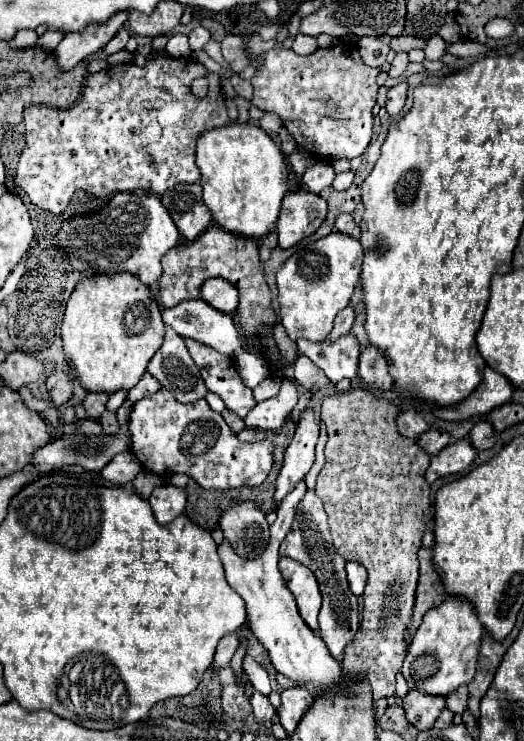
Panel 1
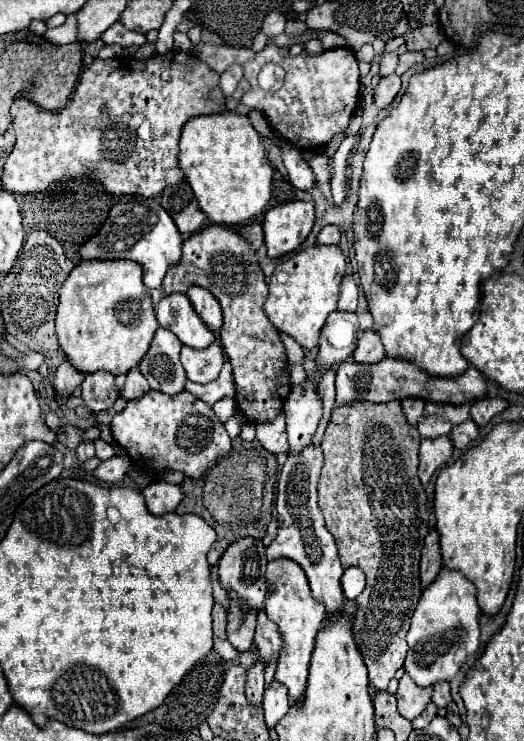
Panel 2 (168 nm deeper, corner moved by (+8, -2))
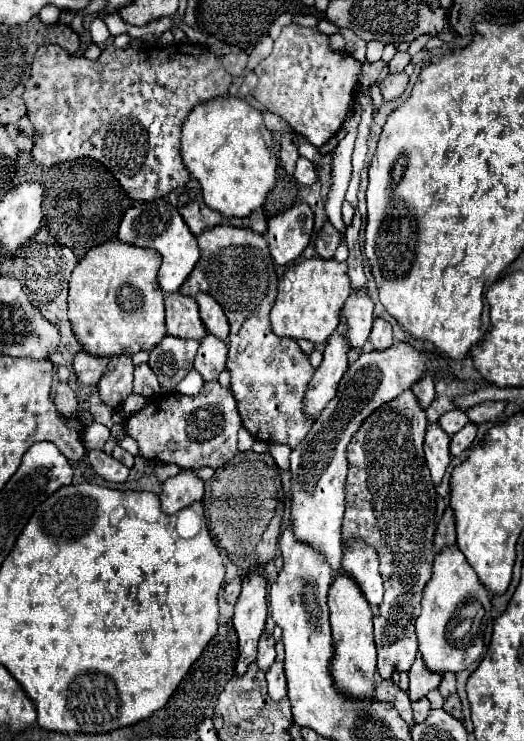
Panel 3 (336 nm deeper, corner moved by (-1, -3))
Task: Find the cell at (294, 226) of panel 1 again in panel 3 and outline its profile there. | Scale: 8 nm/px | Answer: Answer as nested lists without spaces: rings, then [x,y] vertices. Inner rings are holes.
[[[307,204],[293,206],[269,220],[267,244],[277,266],[295,260],[309,244],[313,232],[313,210]]]

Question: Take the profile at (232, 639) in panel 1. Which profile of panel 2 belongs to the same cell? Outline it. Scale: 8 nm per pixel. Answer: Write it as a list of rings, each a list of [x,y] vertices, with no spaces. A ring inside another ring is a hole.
[[[218,603],[214,605],[212,617],[214,617],[214,635],[220,639],[226,639],[226,613]]]

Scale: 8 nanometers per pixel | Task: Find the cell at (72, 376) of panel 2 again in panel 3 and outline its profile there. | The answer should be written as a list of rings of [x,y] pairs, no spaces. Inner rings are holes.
[[[85,350],[77,352],[75,360],[73,360],[73,370],[77,374],[79,384],[95,386],[99,382],[99,378],[103,376],[107,362],[109,362],[109,358],[105,358],[105,356],[93,356]]]

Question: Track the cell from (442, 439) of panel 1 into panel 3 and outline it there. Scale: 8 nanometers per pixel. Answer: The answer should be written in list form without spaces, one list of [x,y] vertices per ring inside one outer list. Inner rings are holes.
[[[449,410],[449,412],[445,412],[445,414],[439,418],[441,428],[443,428],[449,436],[457,434],[467,422],[469,422],[469,420],[467,420],[467,414],[461,412],[461,410]]]

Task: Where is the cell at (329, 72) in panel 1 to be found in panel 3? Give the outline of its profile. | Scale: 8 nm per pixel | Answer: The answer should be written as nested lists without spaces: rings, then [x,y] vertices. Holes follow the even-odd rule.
[[[289,24],[275,40],[271,56],[255,68],[259,84],[253,90],[253,98],[269,112],[287,120],[297,134],[319,148],[343,126],[359,72],[361,62],[347,52],[331,50],[329,36],[321,34],[317,28]]]

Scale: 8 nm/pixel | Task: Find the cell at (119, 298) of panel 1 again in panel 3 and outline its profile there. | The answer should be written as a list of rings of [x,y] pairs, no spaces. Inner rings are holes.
[[[107,240],[93,246],[75,266],[69,280],[69,320],[89,354],[117,356],[151,350],[165,334],[165,292],[157,282],[161,256],[155,250]]]

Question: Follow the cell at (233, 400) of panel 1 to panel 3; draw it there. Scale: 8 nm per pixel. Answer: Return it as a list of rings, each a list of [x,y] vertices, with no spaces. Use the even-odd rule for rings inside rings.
[[[211,334],[201,340],[199,352],[195,356],[195,370],[203,376],[205,382],[217,380],[219,374],[225,370],[227,360],[227,344]]]

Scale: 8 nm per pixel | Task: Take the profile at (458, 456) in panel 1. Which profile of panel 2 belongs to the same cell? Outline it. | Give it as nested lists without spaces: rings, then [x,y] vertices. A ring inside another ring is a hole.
[[[448,435],[438,437],[436,441],[422,441],[420,445],[420,467],[418,467],[418,477],[422,485],[430,481],[430,477],[446,465],[446,461],[452,457],[454,445]]]

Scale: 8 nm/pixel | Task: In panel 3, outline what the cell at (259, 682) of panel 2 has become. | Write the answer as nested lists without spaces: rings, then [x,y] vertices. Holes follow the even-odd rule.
[[[263,630],[261,640],[259,640],[257,664],[261,666],[261,670],[267,670],[273,660],[275,660],[275,640],[273,640],[273,636],[271,636],[269,630]]]

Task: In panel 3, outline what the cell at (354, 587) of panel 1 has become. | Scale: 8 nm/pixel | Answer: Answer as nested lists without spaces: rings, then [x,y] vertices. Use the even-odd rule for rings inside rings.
[[[353,538],[353,540],[343,540],[343,570],[351,574],[357,584],[361,586],[365,598],[369,604],[379,606],[383,600],[383,580],[379,572],[379,556],[373,550],[373,546]]]

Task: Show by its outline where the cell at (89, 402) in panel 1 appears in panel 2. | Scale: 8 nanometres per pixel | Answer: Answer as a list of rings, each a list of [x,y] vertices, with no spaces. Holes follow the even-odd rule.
[[[106,371],[90,373],[82,381],[82,401],[92,413],[110,409],[118,395],[120,395],[120,391],[114,385],[114,377]]]

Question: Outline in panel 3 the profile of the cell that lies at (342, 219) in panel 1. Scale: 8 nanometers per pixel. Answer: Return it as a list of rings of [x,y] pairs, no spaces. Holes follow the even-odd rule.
[[[325,222],[323,228],[321,228],[319,234],[317,234],[317,240],[315,240],[317,256],[319,256],[319,258],[333,258],[339,242],[341,242],[341,234],[333,228],[333,224]]]

